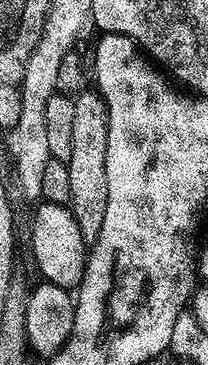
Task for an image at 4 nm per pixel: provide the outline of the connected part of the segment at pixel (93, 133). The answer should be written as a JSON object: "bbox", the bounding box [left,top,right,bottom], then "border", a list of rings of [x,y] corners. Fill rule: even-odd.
{"bbox":[66,88,109,244],"border":[[[87,88],[75,98],[73,116],[73,152],[66,162],[69,172],[70,205],[75,212],[77,228],[89,244],[94,243],[105,220],[105,204],[109,196],[109,180],[105,176],[105,152],[107,151],[107,105],[94,89]]]}

